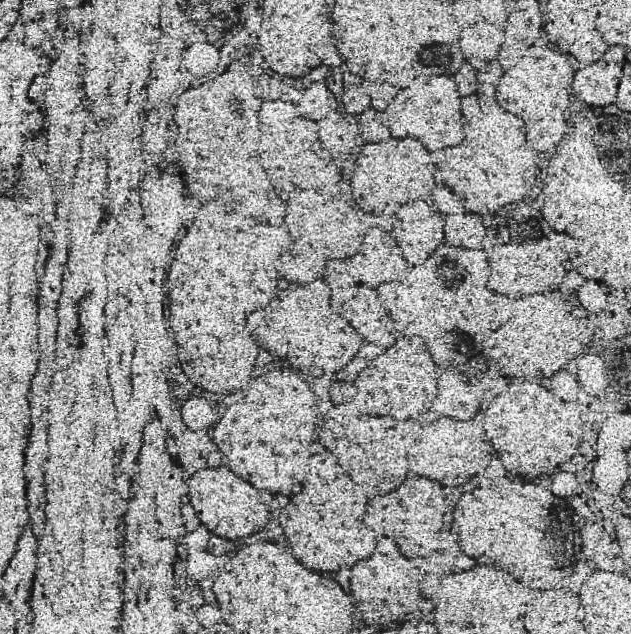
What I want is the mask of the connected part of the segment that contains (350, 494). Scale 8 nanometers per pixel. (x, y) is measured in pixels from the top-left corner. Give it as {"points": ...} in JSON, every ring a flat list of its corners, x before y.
{"points":[[321,451,311,455,305,469,303,491,299,495,293,495,289,505,283,507,279,523,285,539,305,568,320,573,339,573,357,561,367,559,377,547,375,533,363,523,365,509,365,493,351,481,349,473,341,469,339,461,333,455]]}

